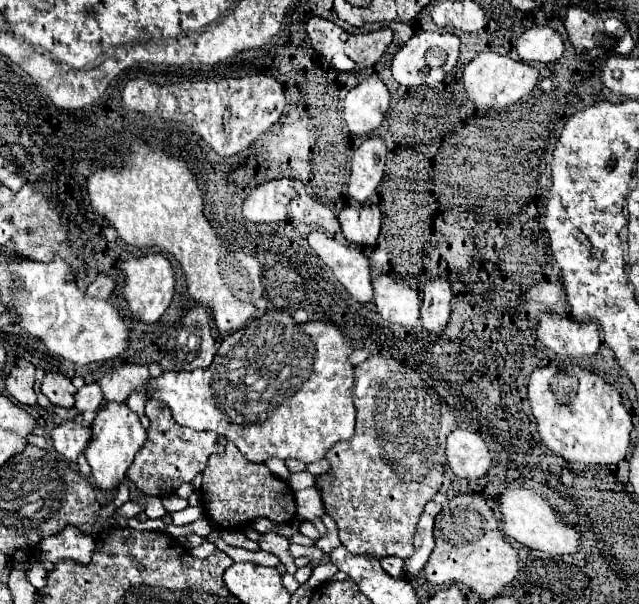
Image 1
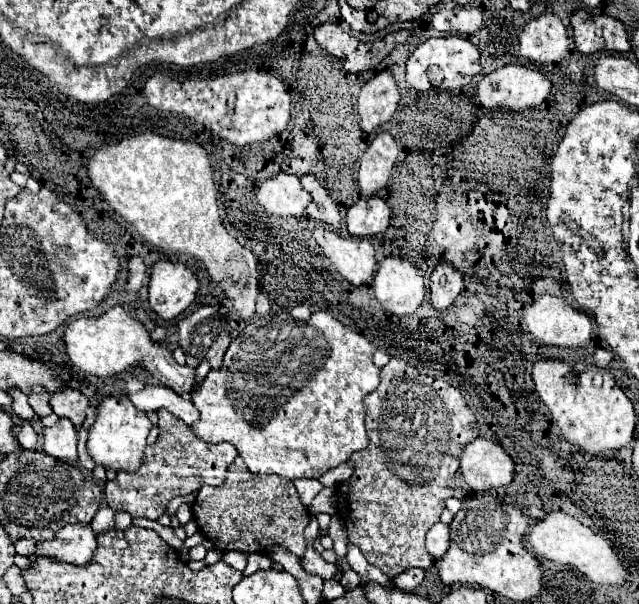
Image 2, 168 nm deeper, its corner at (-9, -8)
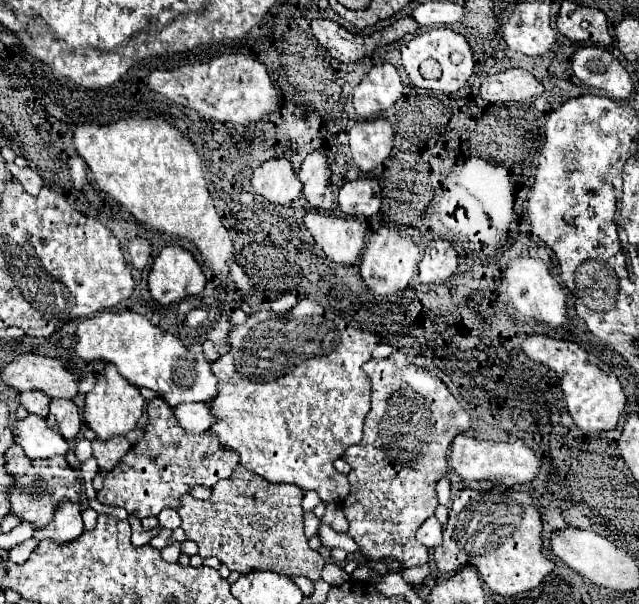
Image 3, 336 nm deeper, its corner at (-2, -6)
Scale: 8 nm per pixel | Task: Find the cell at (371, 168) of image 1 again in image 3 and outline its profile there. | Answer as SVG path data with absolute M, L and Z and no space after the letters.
M387 118L357 122L349 132L349 146L355 164L363 172L373 172L387 160L393 148L393 128Z

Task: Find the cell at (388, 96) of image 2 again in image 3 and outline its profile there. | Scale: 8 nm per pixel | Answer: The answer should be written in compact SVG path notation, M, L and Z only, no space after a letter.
M389 62L375 64L359 82L353 92L353 106L363 120L375 118L385 112L403 94L399 72Z

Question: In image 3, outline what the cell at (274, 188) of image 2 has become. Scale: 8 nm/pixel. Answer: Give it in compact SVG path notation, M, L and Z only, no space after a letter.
M289 160L263 162L251 174L251 186L273 204L289 204L301 196L303 184L299 182Z

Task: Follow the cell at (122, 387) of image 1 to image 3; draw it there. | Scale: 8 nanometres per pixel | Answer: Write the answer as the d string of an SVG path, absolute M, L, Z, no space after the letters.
M191 402L191 404L179 404L175 410L175 416L179 420L179 424L189 430L189 432L205 432L209 430L217 420L213 420L215 416L209 412L209 404L203 402Z

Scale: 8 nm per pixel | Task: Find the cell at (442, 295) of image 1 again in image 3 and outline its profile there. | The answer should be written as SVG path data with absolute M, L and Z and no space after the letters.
M444 240L427 243L423 260L419 262L419 276L423 284L443 282L457 270L457 250Z

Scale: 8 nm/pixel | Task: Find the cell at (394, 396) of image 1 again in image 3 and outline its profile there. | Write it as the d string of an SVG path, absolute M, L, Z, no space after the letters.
M393 352L383 360L369 360L363 366L363 370L371 380L373 390L371 390L371 410L365 418L363 428L363 440L357 446L349 446L343 456L343 460L351 466L347 478L353 488L349 500L341 504L341 510L351 526L347 534L359 544L359 550L367 560L397 558L399 562L405 564L405 568L427 564L429 550L427 546L417 542L415 532L423 524L423 520L427 520L435 512L437 506L435 484L449 470L447 462L449 444L459 432L469 428L471 418L437 374L429 374L427 368L413 364L413 360L401 352Z

